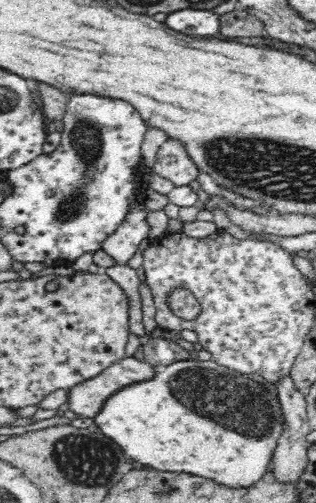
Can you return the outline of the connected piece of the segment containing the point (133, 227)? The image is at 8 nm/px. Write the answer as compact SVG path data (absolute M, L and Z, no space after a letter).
M140 195L140 199L132 205L132 213L119 225L117 232L103 243L102 250L114 259L114 265L127 265L137 253L141 241L147 239L147 209L142 198Z

